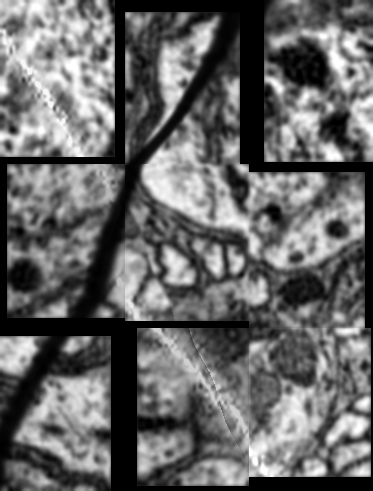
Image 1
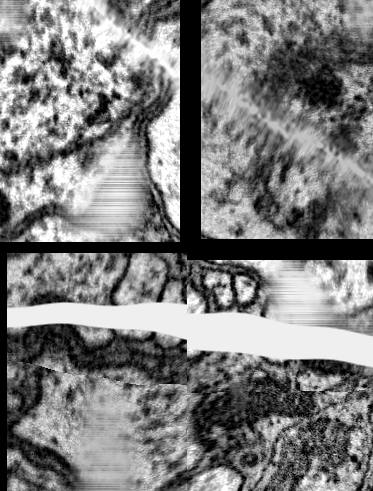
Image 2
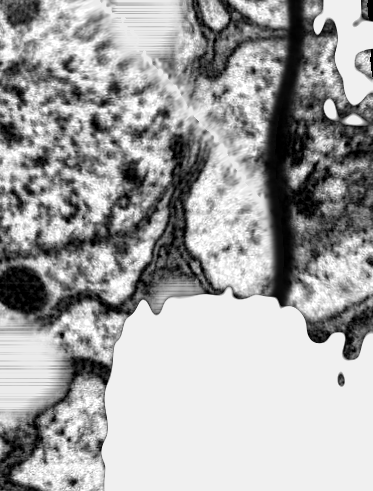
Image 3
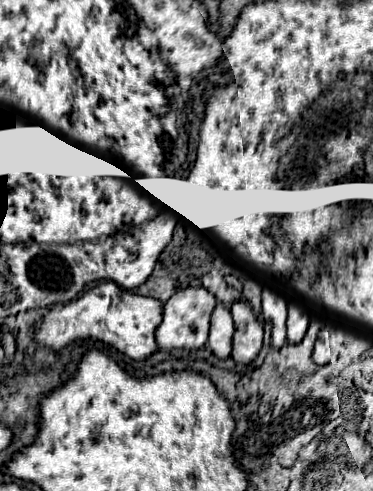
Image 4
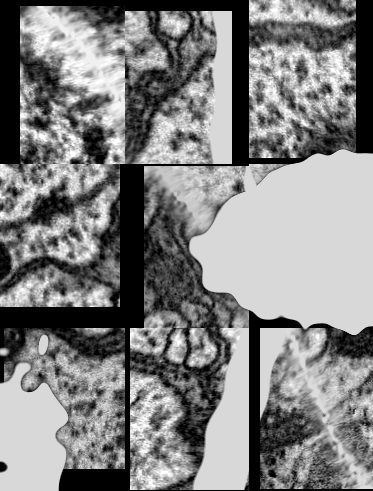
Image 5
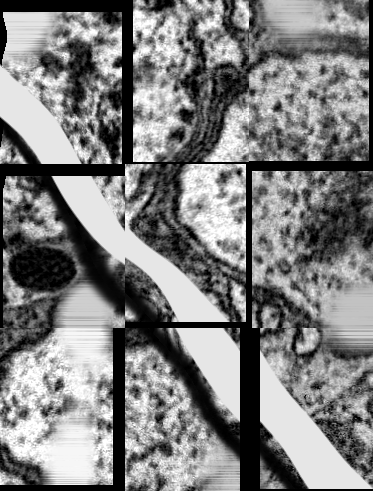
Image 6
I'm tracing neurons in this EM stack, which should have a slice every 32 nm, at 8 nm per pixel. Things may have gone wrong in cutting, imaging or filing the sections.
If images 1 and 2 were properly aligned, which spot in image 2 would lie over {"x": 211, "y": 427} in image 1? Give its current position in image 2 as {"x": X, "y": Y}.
{"x": 207, "y": 438}

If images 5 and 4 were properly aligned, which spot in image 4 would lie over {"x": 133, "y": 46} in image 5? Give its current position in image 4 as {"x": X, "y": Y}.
{"x": 187, "y": 51}

